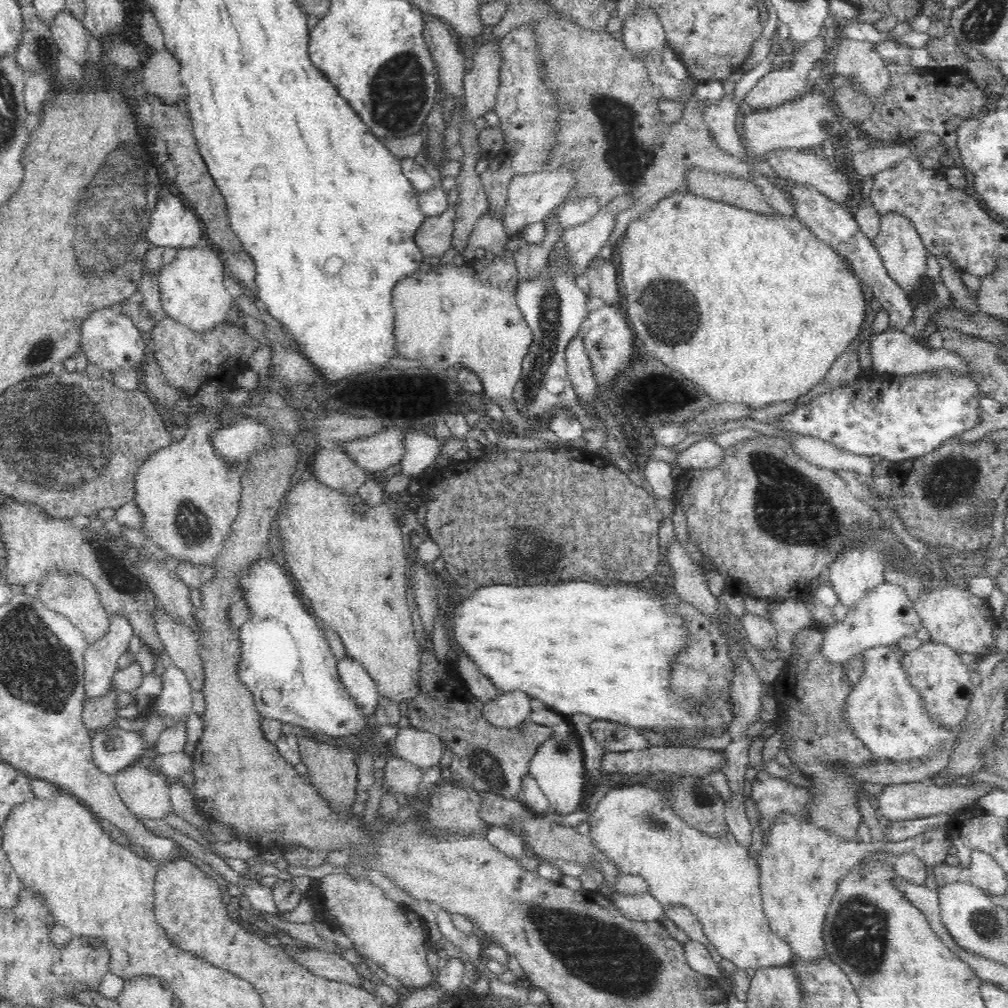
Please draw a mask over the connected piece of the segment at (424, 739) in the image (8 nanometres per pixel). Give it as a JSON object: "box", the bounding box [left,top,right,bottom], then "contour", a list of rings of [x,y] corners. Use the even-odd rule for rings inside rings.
{"box":[391,727,445,772],"contour":[[[416,727],[401,728],[391,743],[396,756],[426,772],[440,765],[445,747],[439,736]]]}

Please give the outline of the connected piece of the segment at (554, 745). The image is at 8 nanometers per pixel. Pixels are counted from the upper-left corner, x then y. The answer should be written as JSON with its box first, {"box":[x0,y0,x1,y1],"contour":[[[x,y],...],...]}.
{"box":[530,726,585,816],"contour":[[[562,726],[554,728],[553,737],[550,737],[535,754],[530,761],[530,772],[532,778],[538,781],[542,792],[549,800],[549,813],[556,816],[568,816],[578,811],[582,796],[584,794],[584,769],[585,762],[580,747],[580,739],[578,733],[571,727],[566,726],[566,730]]]}

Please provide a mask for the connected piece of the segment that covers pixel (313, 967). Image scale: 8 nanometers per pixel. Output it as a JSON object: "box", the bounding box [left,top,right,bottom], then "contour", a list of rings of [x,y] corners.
{"box":[288,948,361,986],"contour":[[[288,948],[288,950],[292,961],[308,969],[312,975],[360,986],[361,974],[336,949],[324,951],[314,948],[313,951],[306,951]]]}

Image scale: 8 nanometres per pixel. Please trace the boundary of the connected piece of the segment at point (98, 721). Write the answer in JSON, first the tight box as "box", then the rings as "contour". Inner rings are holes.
{"box":[82,689,118,733],"contour":[[[112,689],[112,692],[104,698],[85,702],[82,723],[88,731],[94,733],[102,728],[108,728],[111,722],[118,716],[116,707],[118,692]]]}

